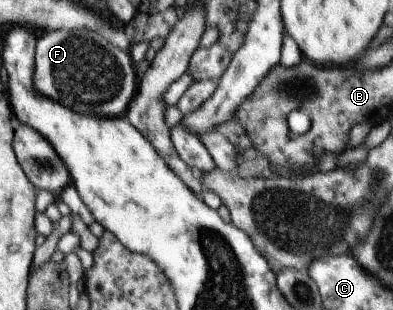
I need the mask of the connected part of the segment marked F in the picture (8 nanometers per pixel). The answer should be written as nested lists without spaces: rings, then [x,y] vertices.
[[[87,28],[74,31],[61,29],[59,32],[39,34],[32,83],[36,93],[44,94],[44,97],[49,96],[76,113],[85,112],[95,114],[96,117],[125,115],[140,78],[129,50],[119,49],[105,36]]]

